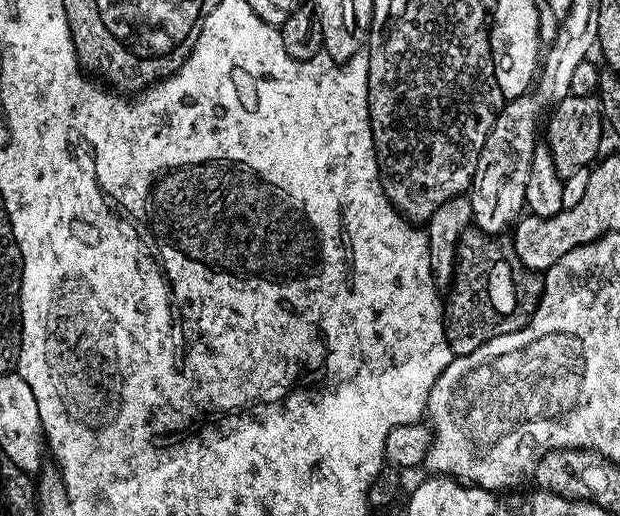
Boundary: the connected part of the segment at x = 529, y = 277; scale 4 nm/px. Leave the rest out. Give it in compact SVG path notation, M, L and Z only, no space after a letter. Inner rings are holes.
M468 229L458 242L458 260L454 263L454 277L448 288L450 303L444 307L446 339L450 342L450 354L467 355L484 345L492 337L512 333L527 323L538 303L542 300L543 276L537 271L529 271L514 255L513 246L506 247L497 238L488 236L477 229Z

